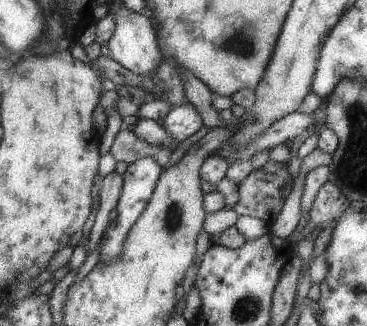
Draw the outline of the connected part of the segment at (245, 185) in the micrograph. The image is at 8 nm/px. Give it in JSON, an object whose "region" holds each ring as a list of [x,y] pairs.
{"region":[[[268,160],[263,166],[259,166],[259,168],[254,167],[238,184],[238,200],[233,205],[233,212],[237,216],[258,218],[270,226],[277,218],[277,214],[279,214],[283,205],[284,198],[281,196],[281,188],[287,181],[287,178],[290,178],[286,165]]]}

